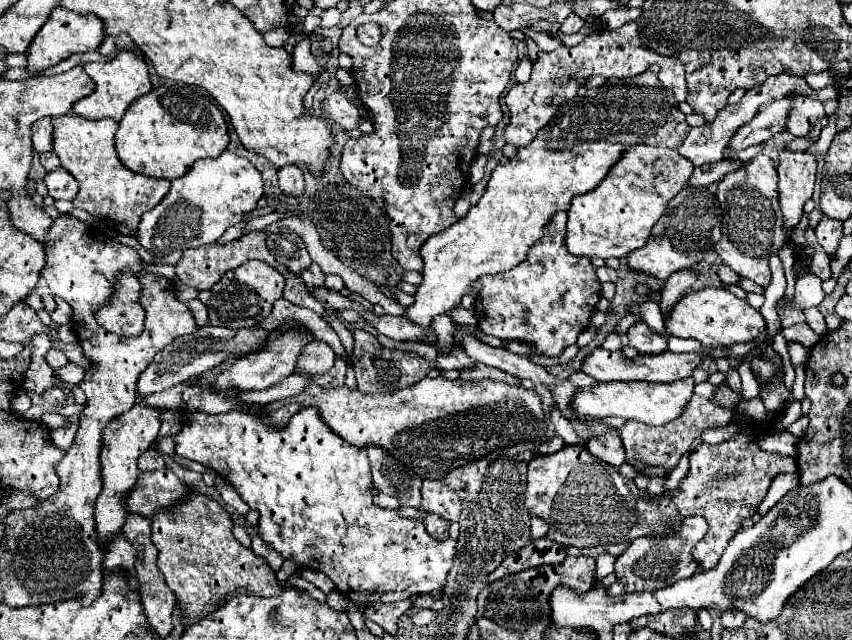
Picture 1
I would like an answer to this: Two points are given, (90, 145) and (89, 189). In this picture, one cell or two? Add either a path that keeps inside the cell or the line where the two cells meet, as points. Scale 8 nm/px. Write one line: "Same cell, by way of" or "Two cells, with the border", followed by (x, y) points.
Same cell, by way of (100, 182)

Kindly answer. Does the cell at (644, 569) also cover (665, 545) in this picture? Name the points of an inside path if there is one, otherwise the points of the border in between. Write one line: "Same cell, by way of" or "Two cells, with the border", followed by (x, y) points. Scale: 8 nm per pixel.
Same cell, by way of (651, 554)

